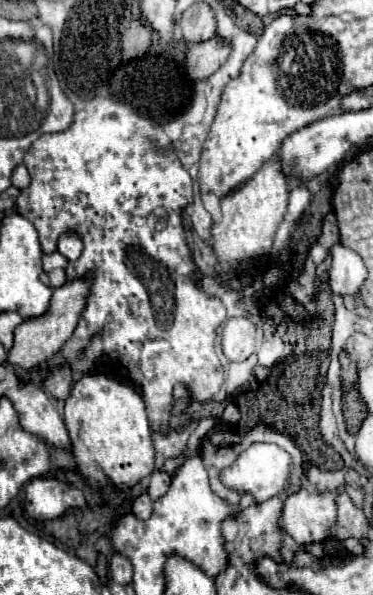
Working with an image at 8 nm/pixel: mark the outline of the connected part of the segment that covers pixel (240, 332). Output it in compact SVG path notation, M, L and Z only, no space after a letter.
M235 317L223 325L221 347L229 361L245 361L255 347L257 327L249 317Z

